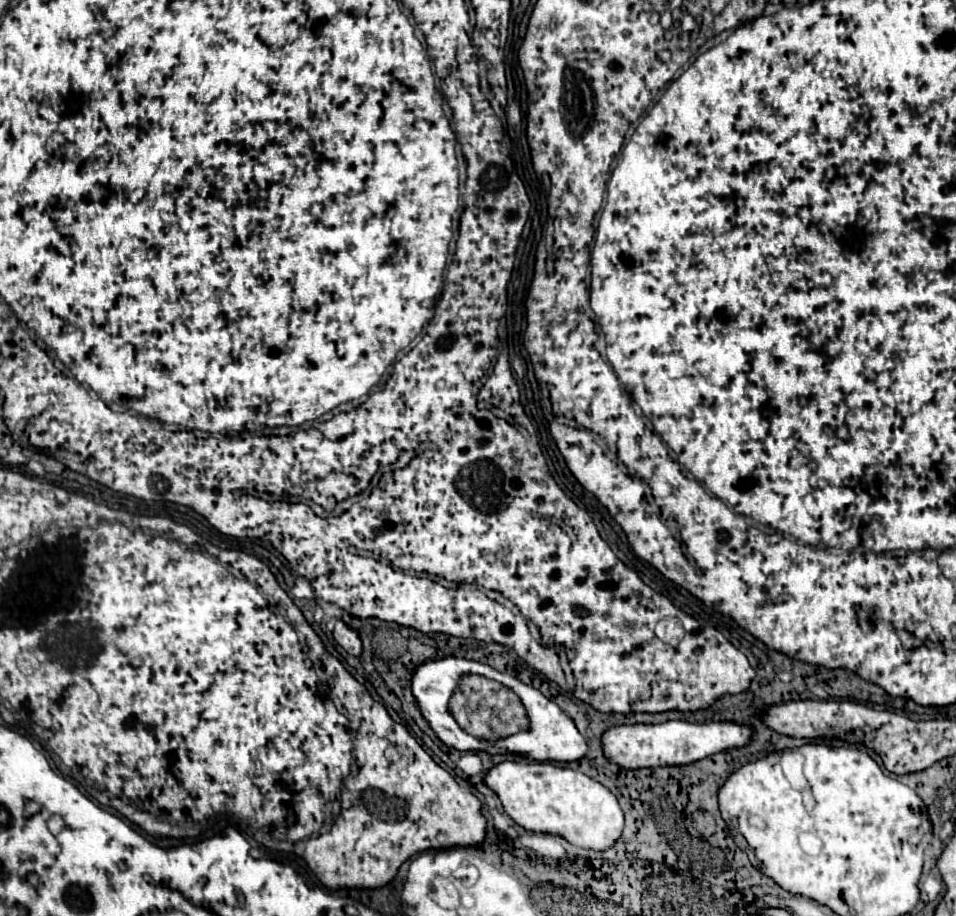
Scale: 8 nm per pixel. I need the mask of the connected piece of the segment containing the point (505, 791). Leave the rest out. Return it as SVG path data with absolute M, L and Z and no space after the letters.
M533 760L503 761L483 773L483 781L497 793L505 813L527 831L559 835L593 851L609 849L623 831L623 811L615 795L579 771Z

